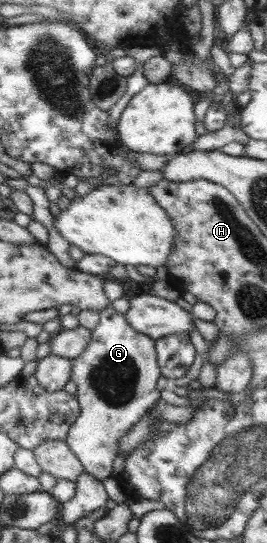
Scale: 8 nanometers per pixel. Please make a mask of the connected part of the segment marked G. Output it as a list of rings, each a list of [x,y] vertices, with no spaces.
[[[109,303],[106,308],[99,311],[99,323],[91,330],[91,338],[80,356],[71,359],[71,380],[76,383],[77,391],[74,394],[79,402],[80,416],[72,424],[66,444],[74,452],[74,456],[84,467],[84,471],[95,478],[103,480],[110,477],[114,459],[119,456],[118,442],[120,438],[142,420],[146,412],[154,407],[160,399],[160,391],[156,388],[156,382],[161,376],[155,351],[155,340],[136,332],[127,323],[125,315],[114,310]]]

